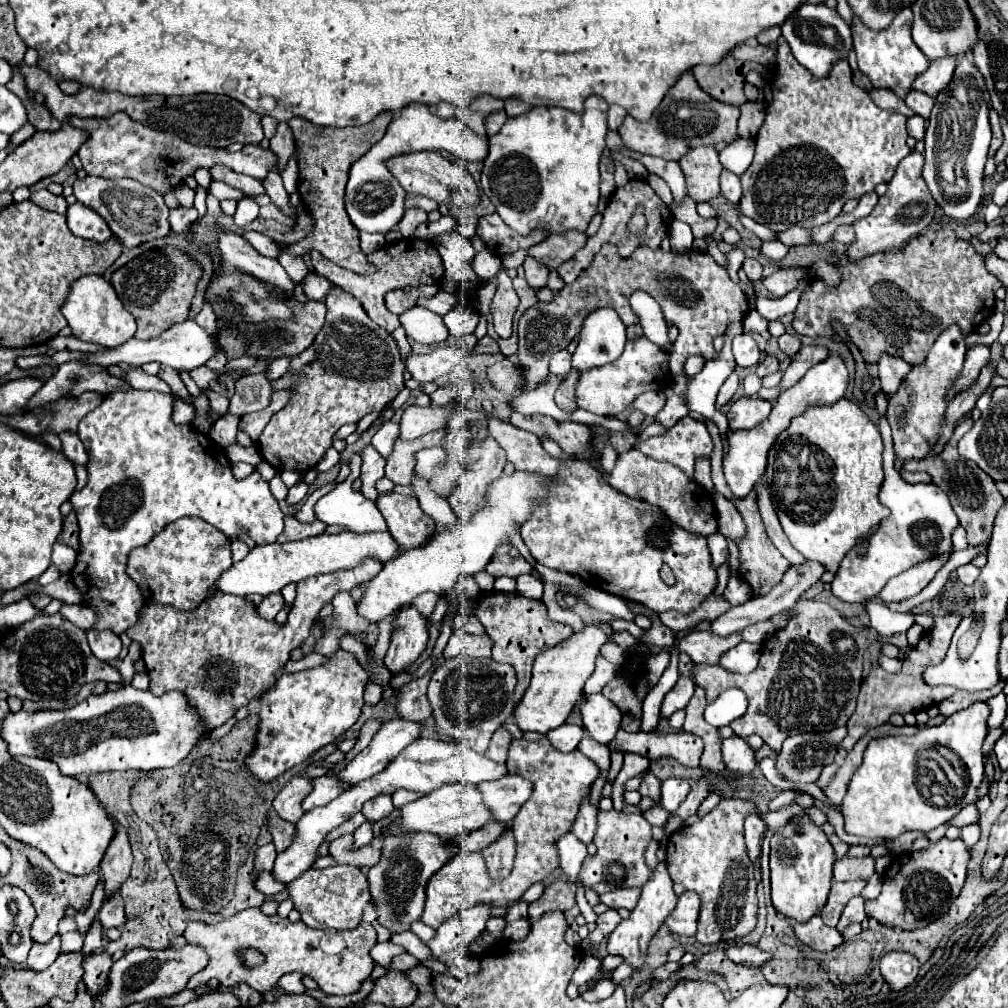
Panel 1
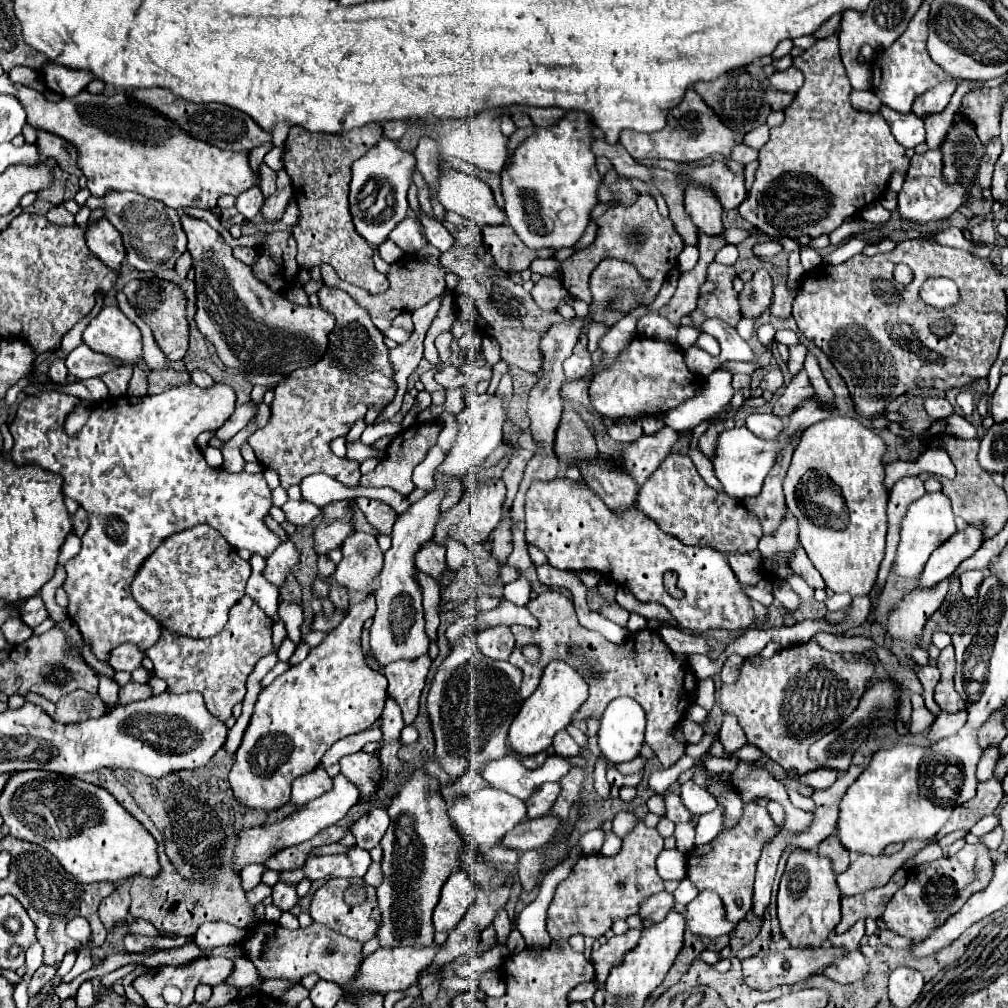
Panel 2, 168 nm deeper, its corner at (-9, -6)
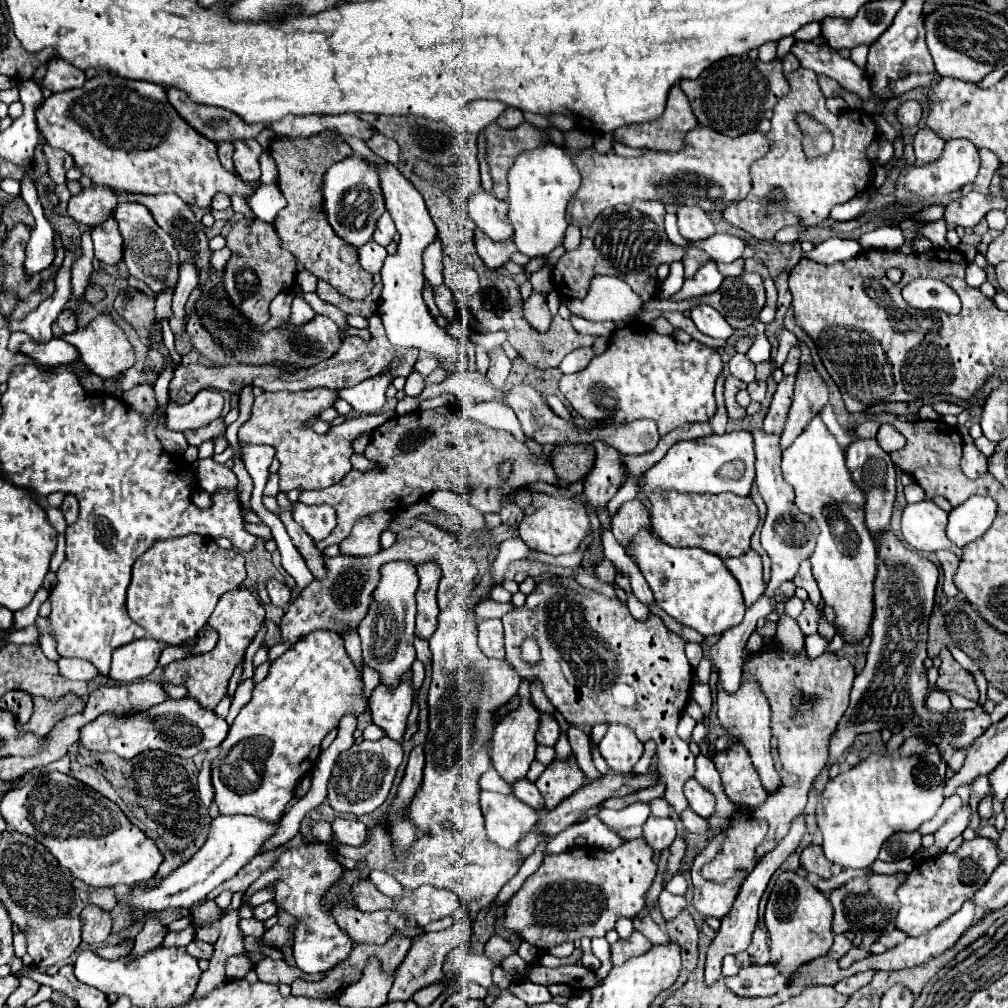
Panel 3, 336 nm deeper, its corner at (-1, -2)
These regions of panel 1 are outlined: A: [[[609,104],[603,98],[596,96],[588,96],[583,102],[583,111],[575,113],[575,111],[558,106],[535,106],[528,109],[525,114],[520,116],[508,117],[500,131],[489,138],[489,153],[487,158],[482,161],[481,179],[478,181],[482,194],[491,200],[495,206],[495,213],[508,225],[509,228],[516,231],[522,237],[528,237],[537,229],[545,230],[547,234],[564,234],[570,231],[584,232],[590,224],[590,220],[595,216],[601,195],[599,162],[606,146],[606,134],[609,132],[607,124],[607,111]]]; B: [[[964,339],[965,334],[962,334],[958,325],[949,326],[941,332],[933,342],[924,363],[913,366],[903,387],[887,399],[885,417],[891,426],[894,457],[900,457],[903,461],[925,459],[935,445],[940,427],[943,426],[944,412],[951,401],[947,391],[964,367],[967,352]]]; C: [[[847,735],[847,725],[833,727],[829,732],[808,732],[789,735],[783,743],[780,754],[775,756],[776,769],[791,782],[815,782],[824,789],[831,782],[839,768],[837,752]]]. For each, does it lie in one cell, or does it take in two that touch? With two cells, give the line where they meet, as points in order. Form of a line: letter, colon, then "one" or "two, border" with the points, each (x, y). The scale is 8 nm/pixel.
A: one
B: one
C: two, border (836, 762), (828, 763), (819, 772), (815, 781)

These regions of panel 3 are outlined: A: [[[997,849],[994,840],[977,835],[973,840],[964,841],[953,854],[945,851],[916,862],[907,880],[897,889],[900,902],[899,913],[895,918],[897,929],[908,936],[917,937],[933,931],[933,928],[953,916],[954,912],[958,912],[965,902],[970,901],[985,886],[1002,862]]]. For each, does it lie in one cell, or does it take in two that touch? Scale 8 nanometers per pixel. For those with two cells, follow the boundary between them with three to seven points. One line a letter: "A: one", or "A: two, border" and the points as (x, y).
A: one

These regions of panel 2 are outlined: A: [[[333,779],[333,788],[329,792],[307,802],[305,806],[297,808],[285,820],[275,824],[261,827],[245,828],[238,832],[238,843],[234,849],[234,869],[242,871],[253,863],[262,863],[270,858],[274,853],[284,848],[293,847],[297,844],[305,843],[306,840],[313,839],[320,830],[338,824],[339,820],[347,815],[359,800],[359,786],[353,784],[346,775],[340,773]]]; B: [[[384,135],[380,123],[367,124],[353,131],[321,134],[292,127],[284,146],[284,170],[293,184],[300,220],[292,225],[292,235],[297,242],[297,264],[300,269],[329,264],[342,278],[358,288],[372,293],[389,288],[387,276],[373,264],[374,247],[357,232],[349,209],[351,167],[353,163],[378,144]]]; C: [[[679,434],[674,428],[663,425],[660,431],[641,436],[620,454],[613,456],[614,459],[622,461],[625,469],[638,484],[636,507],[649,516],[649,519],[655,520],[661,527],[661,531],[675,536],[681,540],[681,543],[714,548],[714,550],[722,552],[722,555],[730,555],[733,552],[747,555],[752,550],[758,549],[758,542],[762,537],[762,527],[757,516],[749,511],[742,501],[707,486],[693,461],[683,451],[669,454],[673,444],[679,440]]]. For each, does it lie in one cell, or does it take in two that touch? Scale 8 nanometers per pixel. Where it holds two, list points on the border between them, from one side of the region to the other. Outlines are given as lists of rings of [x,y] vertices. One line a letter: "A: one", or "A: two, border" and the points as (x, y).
A: one
B: one
C: two, border (668, 453), (646, 480), (638, 486)

